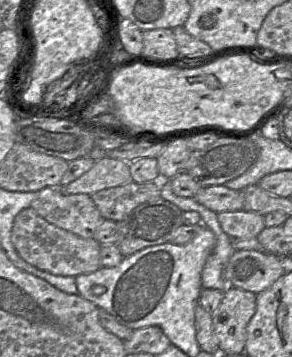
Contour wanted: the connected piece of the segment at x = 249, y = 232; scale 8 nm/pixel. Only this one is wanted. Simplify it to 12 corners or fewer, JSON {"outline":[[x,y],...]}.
{"outline":[[245,210],[217,213],[231,239],[257,238],[263,215]]}

